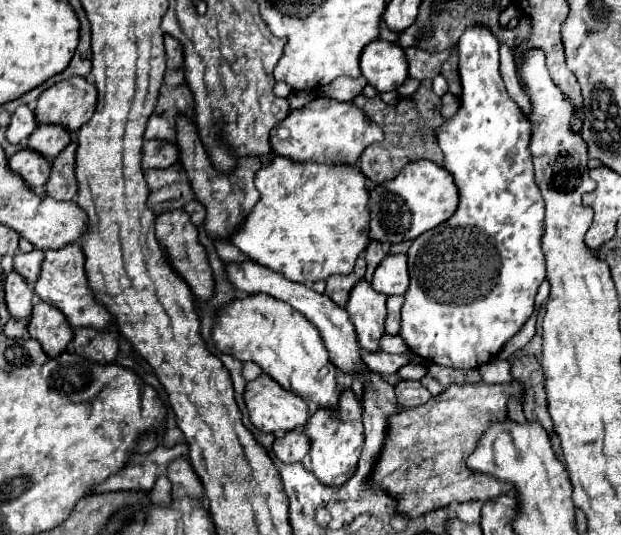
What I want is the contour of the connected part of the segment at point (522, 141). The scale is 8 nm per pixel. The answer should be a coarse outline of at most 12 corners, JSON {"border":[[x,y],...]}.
{"border":[[499,41],[457,43],[455,215],[409,249],[401,337],[473,369],[535,311],[545,203]]}

